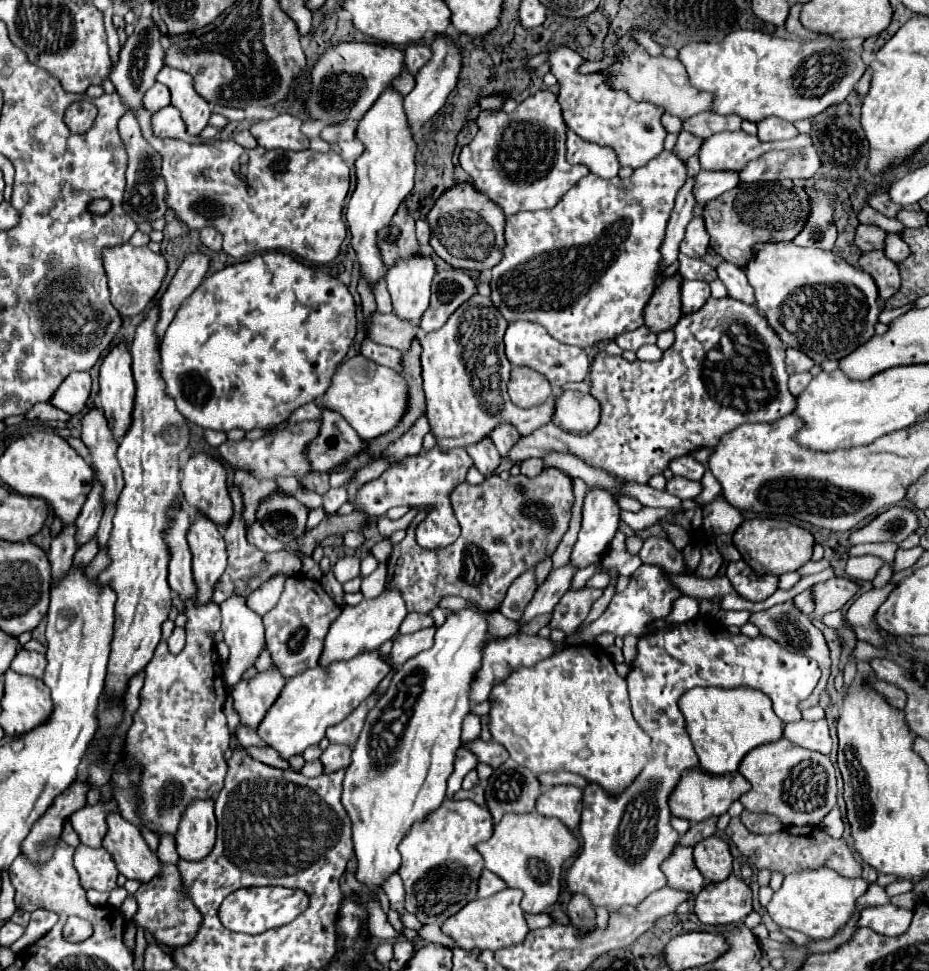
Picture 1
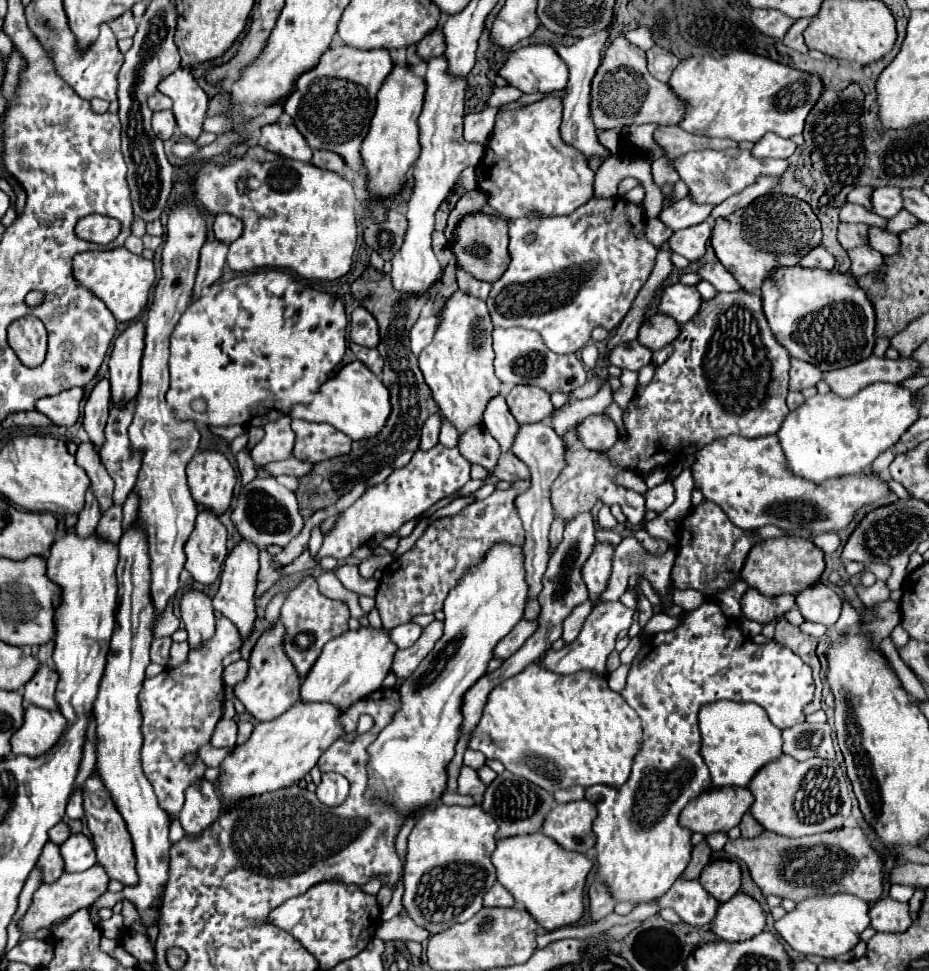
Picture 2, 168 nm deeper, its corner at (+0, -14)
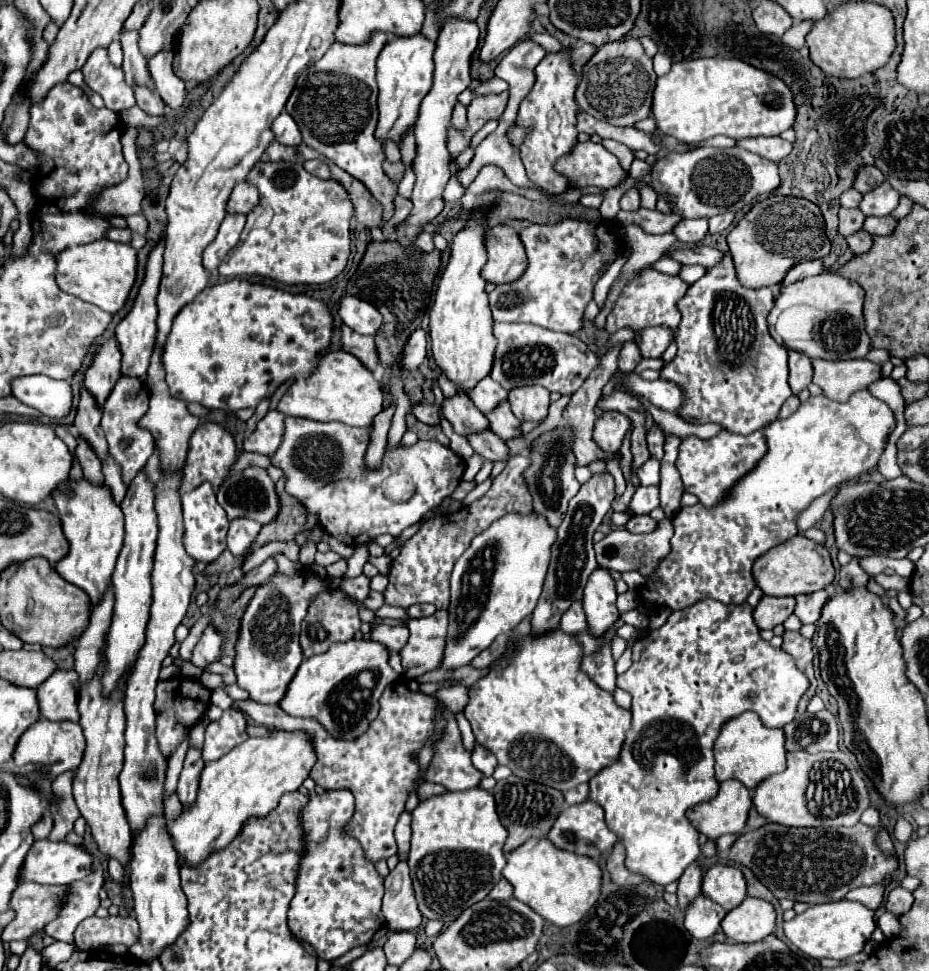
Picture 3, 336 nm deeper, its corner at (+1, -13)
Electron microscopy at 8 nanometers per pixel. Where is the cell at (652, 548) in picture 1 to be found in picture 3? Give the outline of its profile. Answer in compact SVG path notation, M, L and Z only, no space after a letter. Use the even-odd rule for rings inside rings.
M632 516L624 528L634 534L646 534L656 528L656 520L652 520L650 516Z

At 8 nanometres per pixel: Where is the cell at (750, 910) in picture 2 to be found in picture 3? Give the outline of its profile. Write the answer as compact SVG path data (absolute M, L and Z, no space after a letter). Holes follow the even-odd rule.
M746 898L722 920L724 934L738 944L754 944L770 936L776 928L776 910L770 902Z

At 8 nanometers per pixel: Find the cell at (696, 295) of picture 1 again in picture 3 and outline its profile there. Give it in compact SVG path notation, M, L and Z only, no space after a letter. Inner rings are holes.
M642 268L630 282L624 284L618 300L612 306L612 312L606 318L606 330L610 334L614 334L620 328L630 328L638 332L648 326L668 326L676 330L682 318L678 310L678 300L684 298L686 290L688 290L688 284L678 276L668 276L652 268Z

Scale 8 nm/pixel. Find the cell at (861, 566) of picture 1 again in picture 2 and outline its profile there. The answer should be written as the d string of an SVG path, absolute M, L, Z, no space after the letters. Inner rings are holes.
M875 581L875 585L871 585L871 587L857 585L855 587L855 593L863 601L863 605L867 605L867 607L873 605L873 603L879 603L879 601L889 599L889 589L887 589L885 581Z

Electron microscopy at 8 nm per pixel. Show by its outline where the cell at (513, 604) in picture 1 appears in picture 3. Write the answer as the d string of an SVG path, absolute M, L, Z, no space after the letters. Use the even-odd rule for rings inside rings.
M506 400L502 406L490 410L490 414L486 414L486 418L490 420L490 428L492 428L502 440L520 436L520 430L518 430L518 428L520 428L520 420L512 414L508 400Z

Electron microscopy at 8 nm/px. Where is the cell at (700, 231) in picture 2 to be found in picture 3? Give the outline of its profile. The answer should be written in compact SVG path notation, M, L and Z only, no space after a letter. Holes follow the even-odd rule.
M682 220L678 222L678 226L674 226L672 232L680 238L680 242L700 242L708 232L708 220Z

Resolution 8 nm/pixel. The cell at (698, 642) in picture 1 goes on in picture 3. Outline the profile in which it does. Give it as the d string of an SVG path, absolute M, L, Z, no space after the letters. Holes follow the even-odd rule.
M702 600L686 610L676 610L666 624L650 630L632 648L632 666L618 676L618 688L632 696L632 726L614 766L606 766L590 780L590 800L606 812L606 824L626 846L626 866L666 886L676 882L688 864L700 856L700 832L686 818L686 810L714 798L718 780L714 778L714 740L722 726L738 714L752 710L768 728L786 726L794 714L800 696L808 688L808 678L796 668L794 658L776 650L760 638L752 618L752 606L722 606L722 602Z

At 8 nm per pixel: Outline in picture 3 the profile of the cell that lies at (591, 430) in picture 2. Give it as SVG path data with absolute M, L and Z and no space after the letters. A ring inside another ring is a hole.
M604 412L594 426L594 442L606 452L618 452L626 432L630 430L630 418L620 412Z

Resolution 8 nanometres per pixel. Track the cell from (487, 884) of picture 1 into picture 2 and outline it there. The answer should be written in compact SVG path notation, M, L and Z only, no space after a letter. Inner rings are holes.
M495 883L491 887L491 891L487 891L487 895L483 897L483 907L511 907L513 903L515 901L513 901L511 893L499 883Z

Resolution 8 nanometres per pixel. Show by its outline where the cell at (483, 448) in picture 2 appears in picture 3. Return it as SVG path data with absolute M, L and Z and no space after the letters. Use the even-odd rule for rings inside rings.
M456 392L454 396L444 398L442 414L454 426L454 430L462 436L468 436L470 432L476 432L476 430L490 428L488 418L482 412L478 412L474 402L470 402L468 394Z

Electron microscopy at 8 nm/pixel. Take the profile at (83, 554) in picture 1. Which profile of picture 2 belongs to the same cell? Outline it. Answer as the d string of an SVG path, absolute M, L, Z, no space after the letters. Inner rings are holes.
M113 505L105 515L101 515L97 533L111 543L117 543L121 539L121 535L123 535L121 533L121 507Z

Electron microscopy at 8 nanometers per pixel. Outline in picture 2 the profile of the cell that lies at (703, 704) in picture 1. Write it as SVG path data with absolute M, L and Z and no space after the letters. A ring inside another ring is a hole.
M717 701L699 709L701 757L705 759L713 787L747 787L751 777L769 761L775 761L781 751L781 729L777 729L767 713L755 703Z

